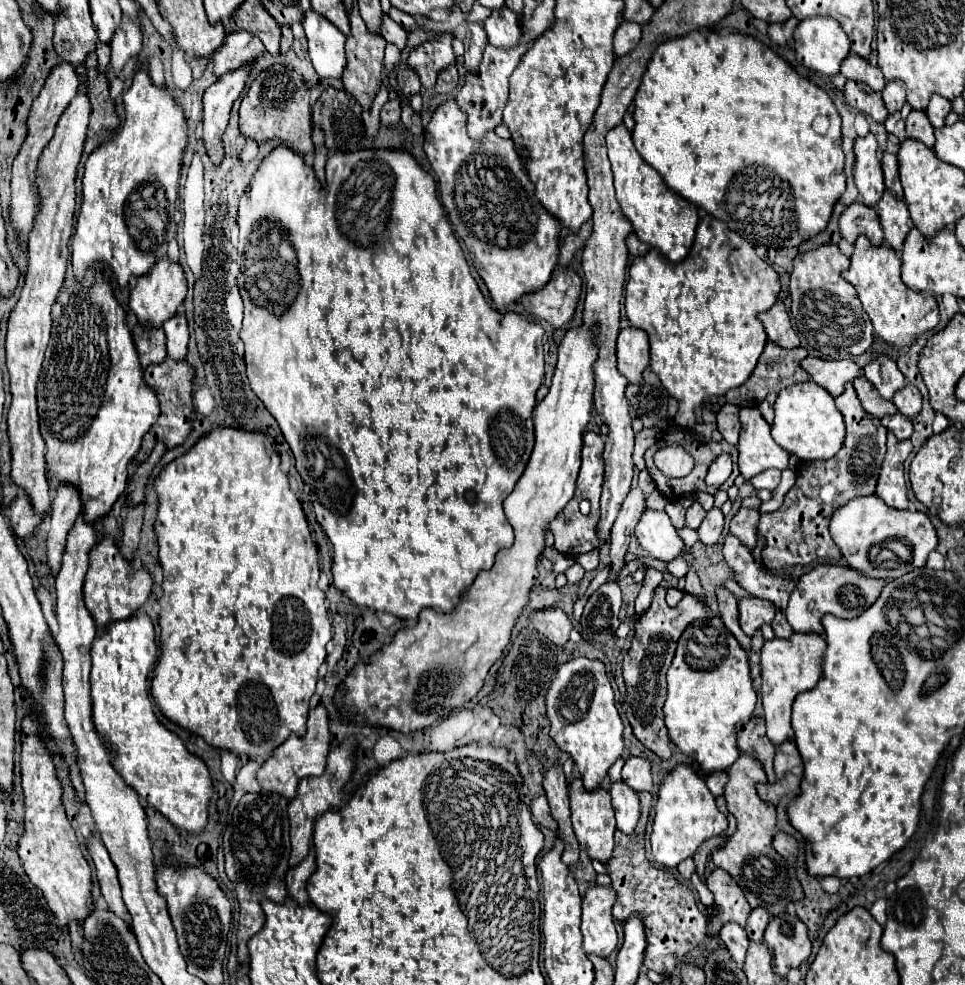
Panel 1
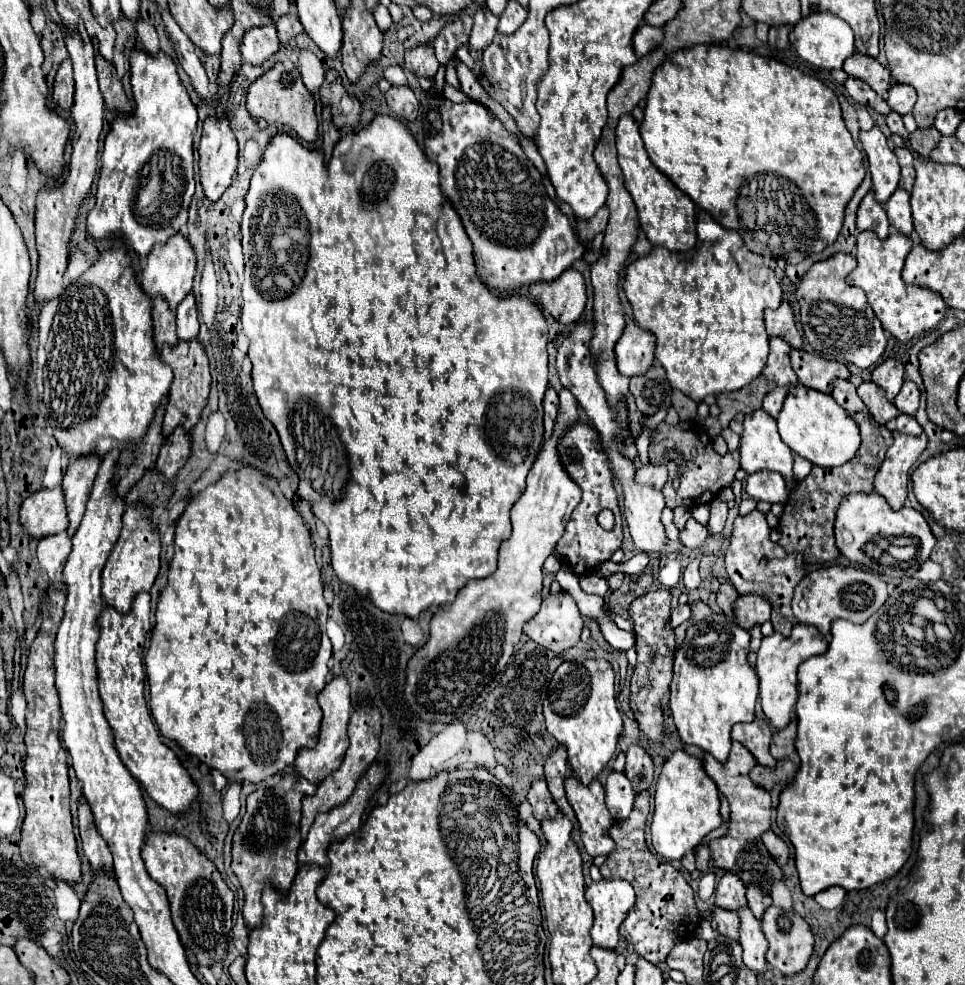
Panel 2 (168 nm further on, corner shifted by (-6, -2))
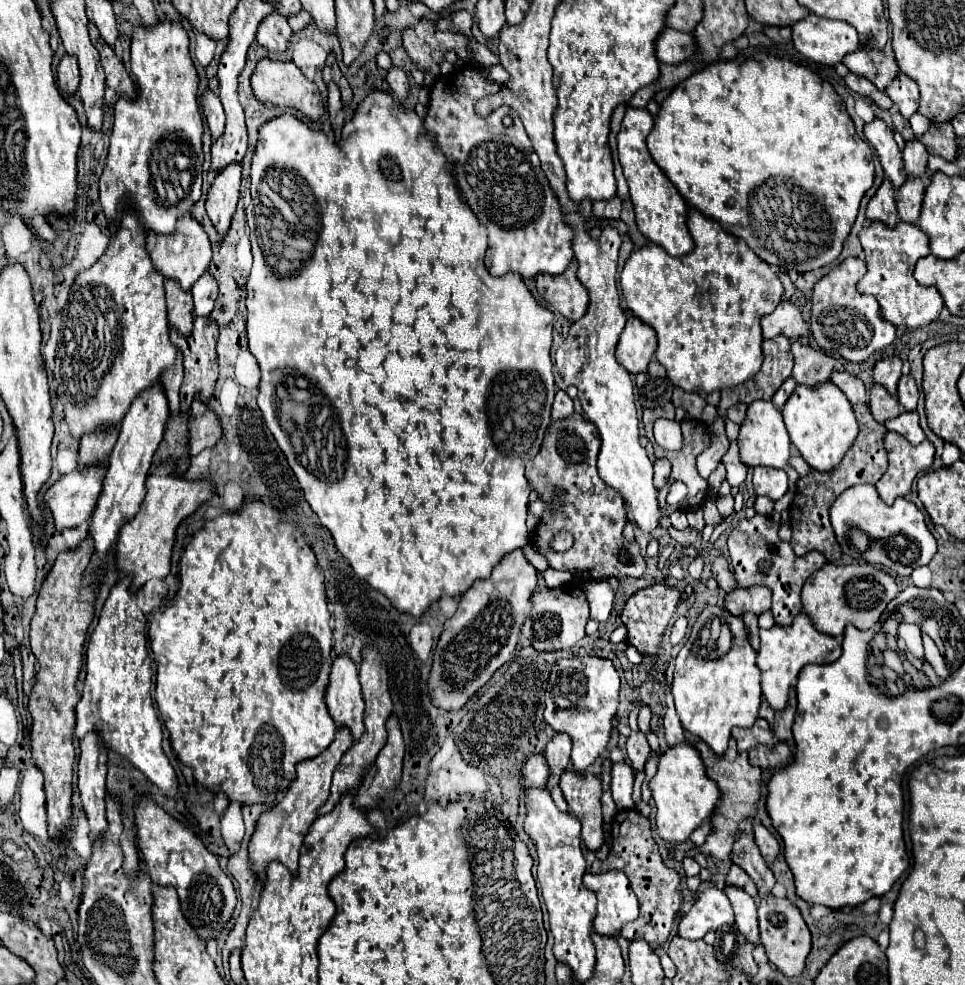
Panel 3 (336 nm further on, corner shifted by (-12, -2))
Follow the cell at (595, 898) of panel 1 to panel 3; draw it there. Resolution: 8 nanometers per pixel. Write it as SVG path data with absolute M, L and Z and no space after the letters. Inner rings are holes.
M608 870L608 872L602 872L602 874L586 872L584 884L586 884L586 888L594 890L596 898L598 898L596 916L594 916L594 930L598 934L616 936L626 922L632 922L634 918L638 918L638 900L636 900L636 894L632 892L630 882L628 882L628 878L622 870Z

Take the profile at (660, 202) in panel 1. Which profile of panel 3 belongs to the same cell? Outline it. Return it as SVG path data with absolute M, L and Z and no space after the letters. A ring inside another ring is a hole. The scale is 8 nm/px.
M626 108L622 128L618 132L618 158L630 188L630 200L636 212L638 230L654 244L662 246L670 256L682 256L692 250L692 238L686 226L688 206L684 198L678 194L676 186L666 178L666 174L658 168L646 148L646 136L654 126L654 116L646 108Z

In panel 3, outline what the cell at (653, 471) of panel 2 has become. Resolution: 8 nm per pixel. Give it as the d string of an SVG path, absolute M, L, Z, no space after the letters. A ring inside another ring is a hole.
M658 458L654 462L654 486L662 488L670 478L670 462L666 458Z

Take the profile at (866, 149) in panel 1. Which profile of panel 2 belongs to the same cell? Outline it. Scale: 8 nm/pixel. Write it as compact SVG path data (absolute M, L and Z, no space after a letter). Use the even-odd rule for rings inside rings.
M874 126L870 132L860 132L860 142L868 156L870 174L872 174L872 190L880 204L884 204L892 192L898 188L900 168L888 138Z

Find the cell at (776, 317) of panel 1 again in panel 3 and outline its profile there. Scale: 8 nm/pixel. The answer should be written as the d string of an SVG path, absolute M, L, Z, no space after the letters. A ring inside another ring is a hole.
M780 302L772 314L762 318L762 336L774 338L778 334L791 341L803 338L804 343L808 342L808 324L802 318L802 312L792 302Z

